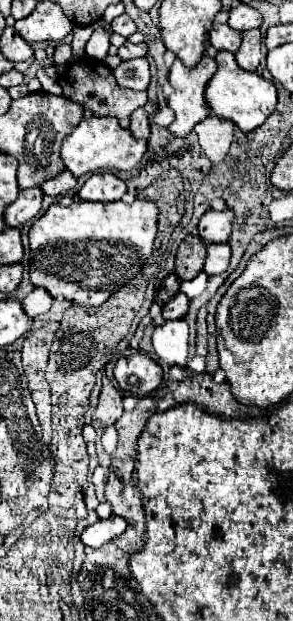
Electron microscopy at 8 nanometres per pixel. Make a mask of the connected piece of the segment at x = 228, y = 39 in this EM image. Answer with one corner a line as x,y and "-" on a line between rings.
213,24
213,30
209,34
209,44
215,50
227,50
227,52
237,52
241,46
241,34
233,30
229,24

